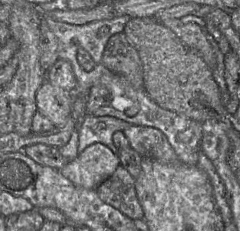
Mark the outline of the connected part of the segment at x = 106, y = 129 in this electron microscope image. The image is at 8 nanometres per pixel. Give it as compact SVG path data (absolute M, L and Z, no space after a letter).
M92 114L84 116L78 126L78 154L94 143L102 143L114 154L119 154L113 143L113 134L130 126L127 121L111 116L96 117Z

